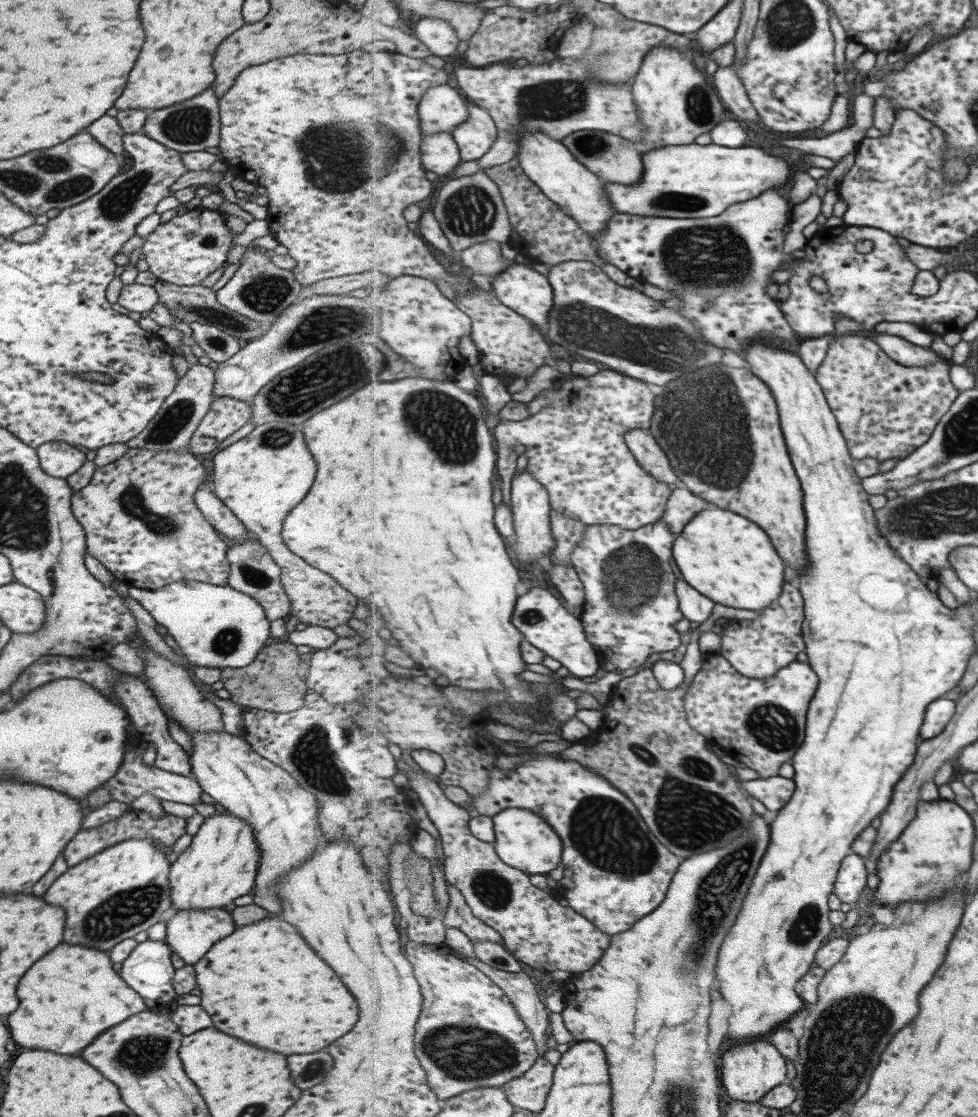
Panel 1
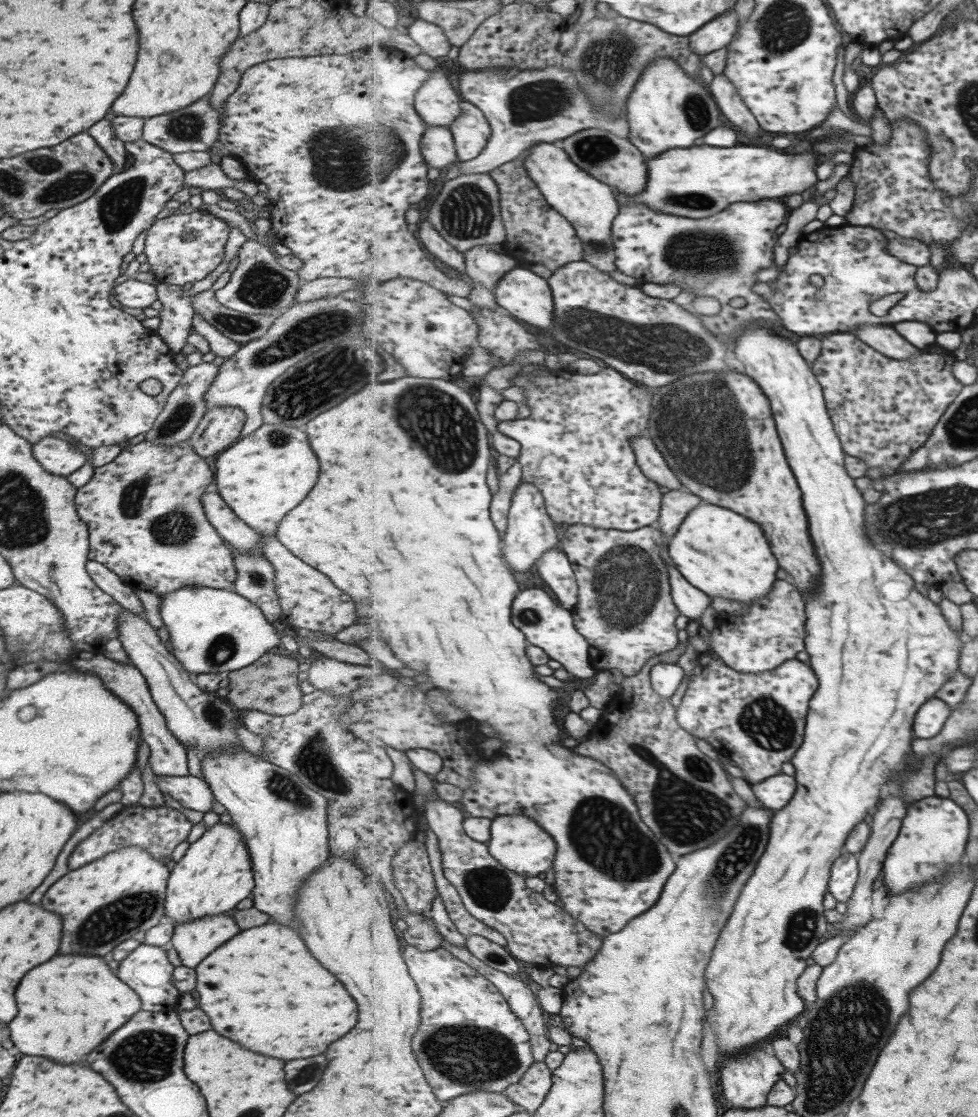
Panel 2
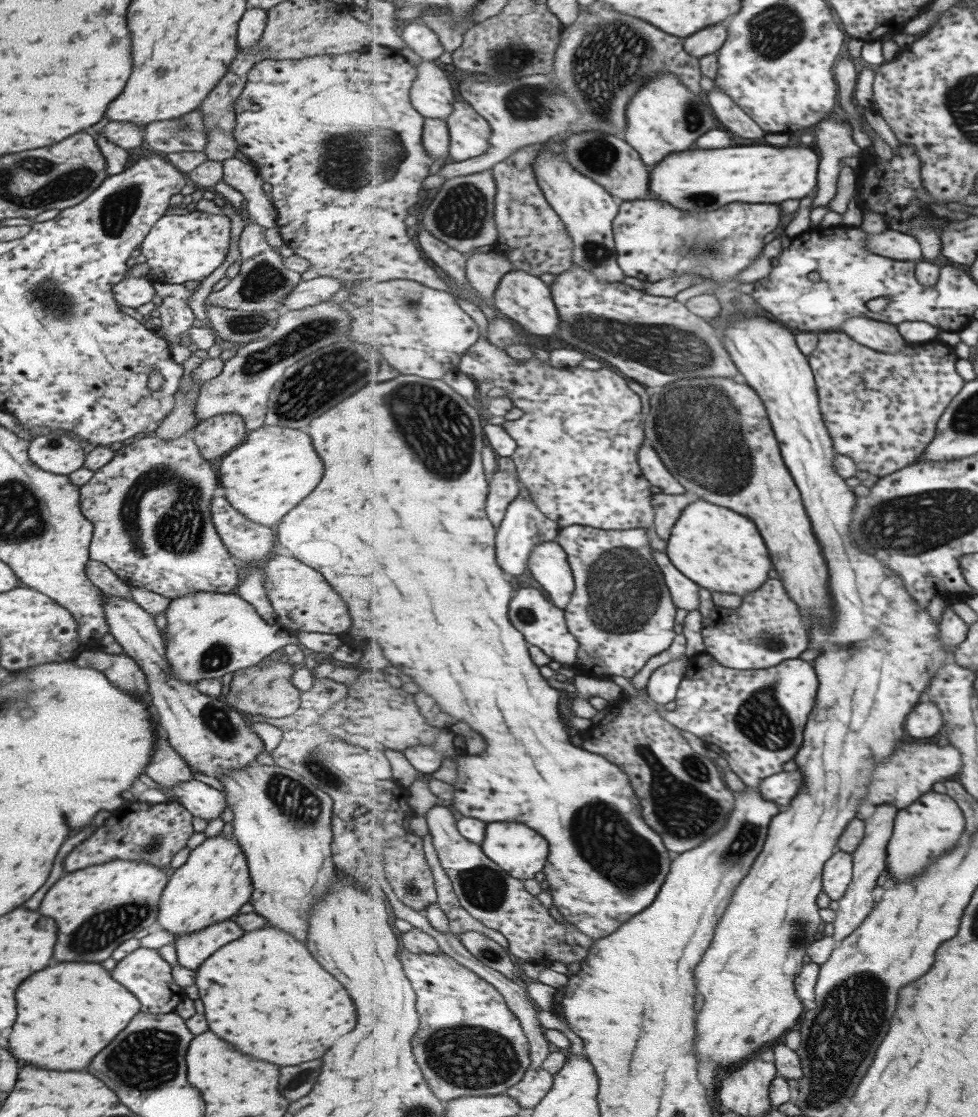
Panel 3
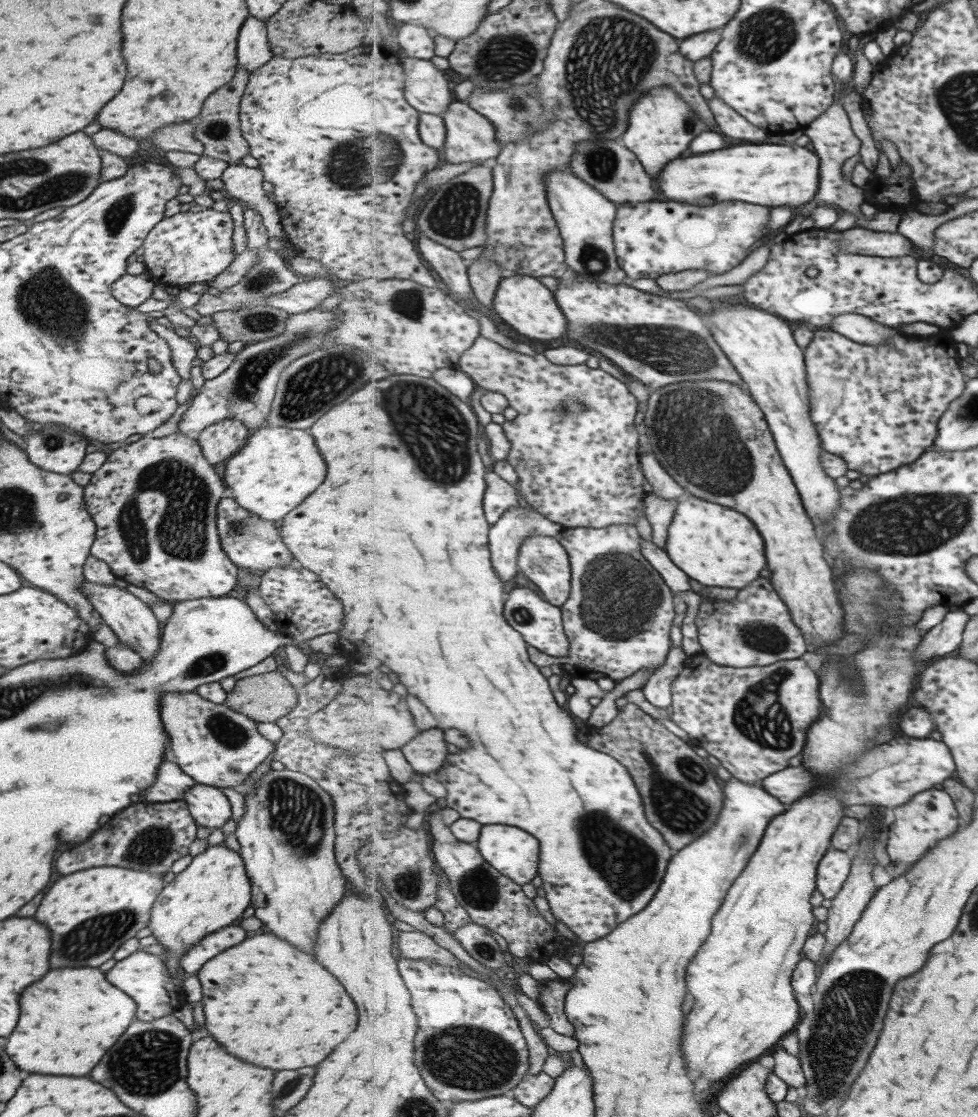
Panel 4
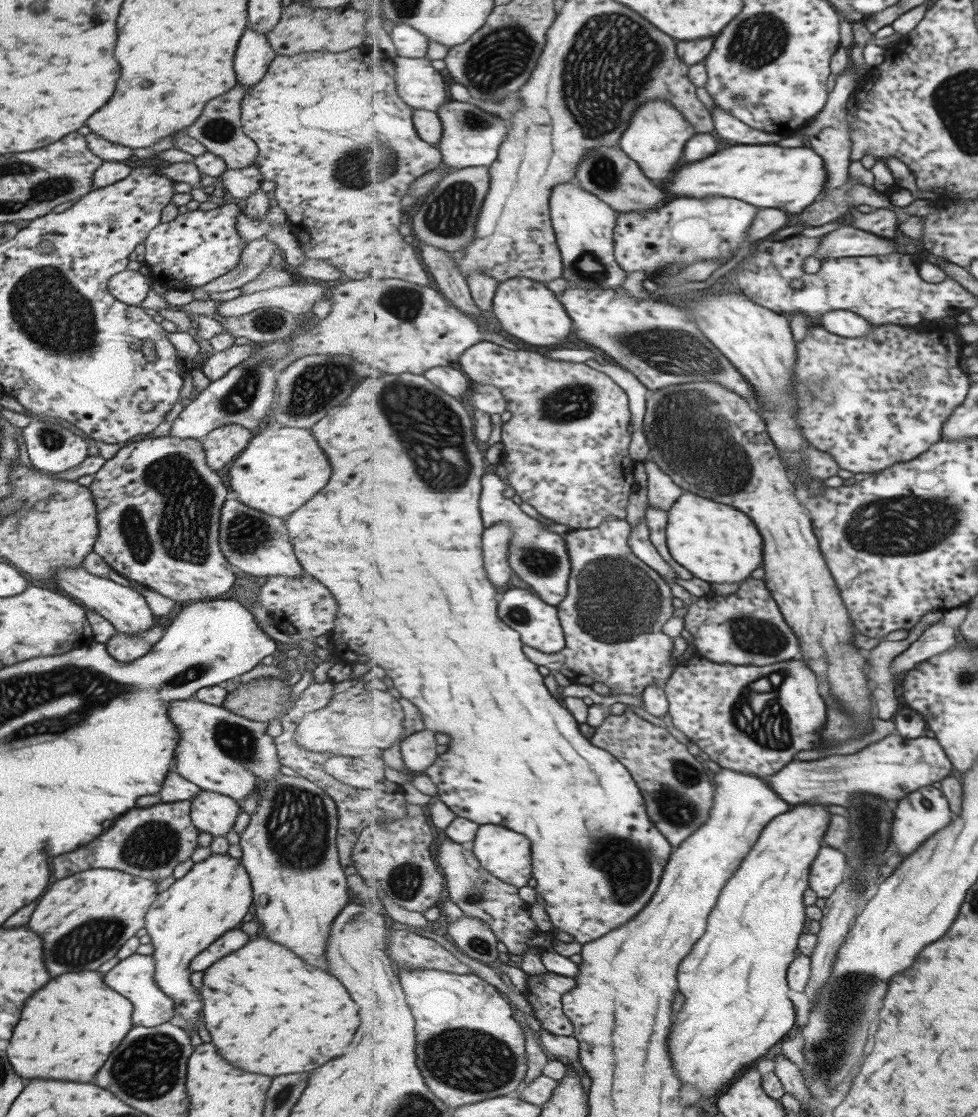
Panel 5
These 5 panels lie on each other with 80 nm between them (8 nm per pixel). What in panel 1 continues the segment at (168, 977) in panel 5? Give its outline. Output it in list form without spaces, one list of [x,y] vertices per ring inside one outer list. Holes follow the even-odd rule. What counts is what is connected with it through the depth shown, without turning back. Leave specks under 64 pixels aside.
[[[227,809],[203,819],[189,847],[170,865],[167,883],[170,905],[177,910],[223,909],[234,898],[248,894],[259,867],[259,850],[250,824]]]

